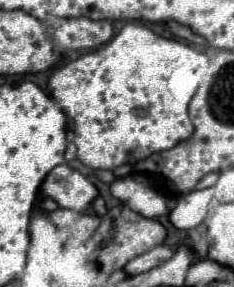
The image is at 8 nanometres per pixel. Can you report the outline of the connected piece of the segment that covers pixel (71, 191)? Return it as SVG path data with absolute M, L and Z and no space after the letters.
M61 164L49 172L41 186L41 192L53 198L61 208L69 208L73 212L87 210L99 196L95 184L67 164Z

